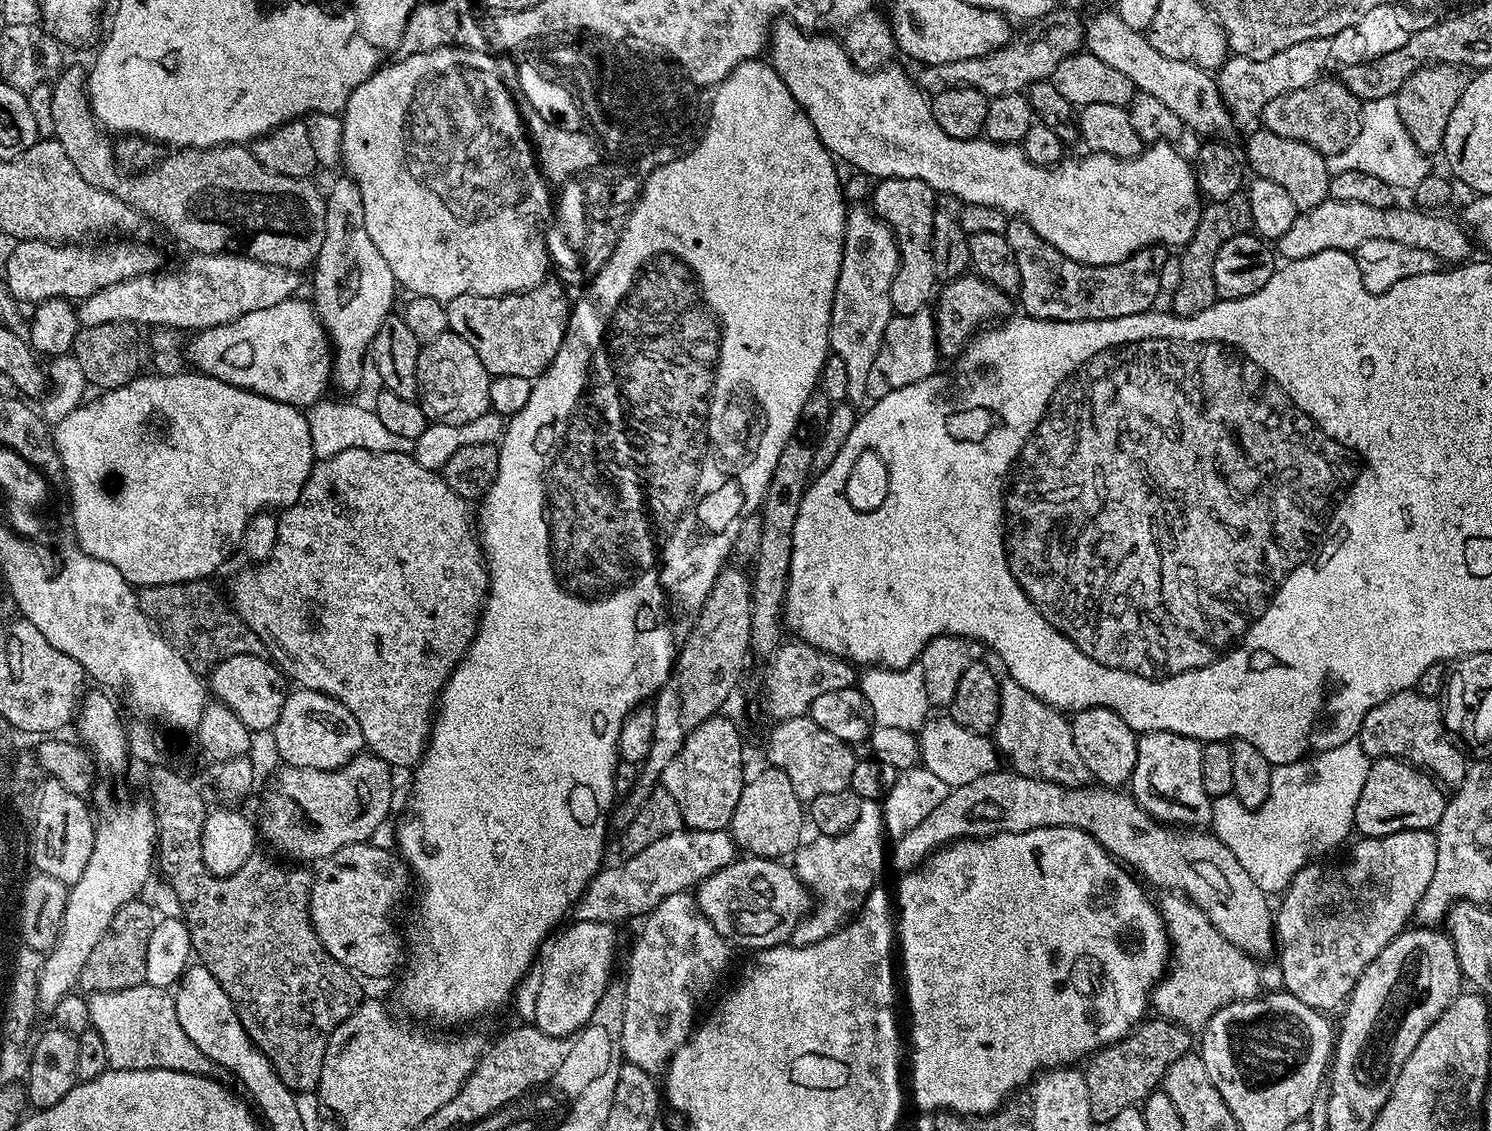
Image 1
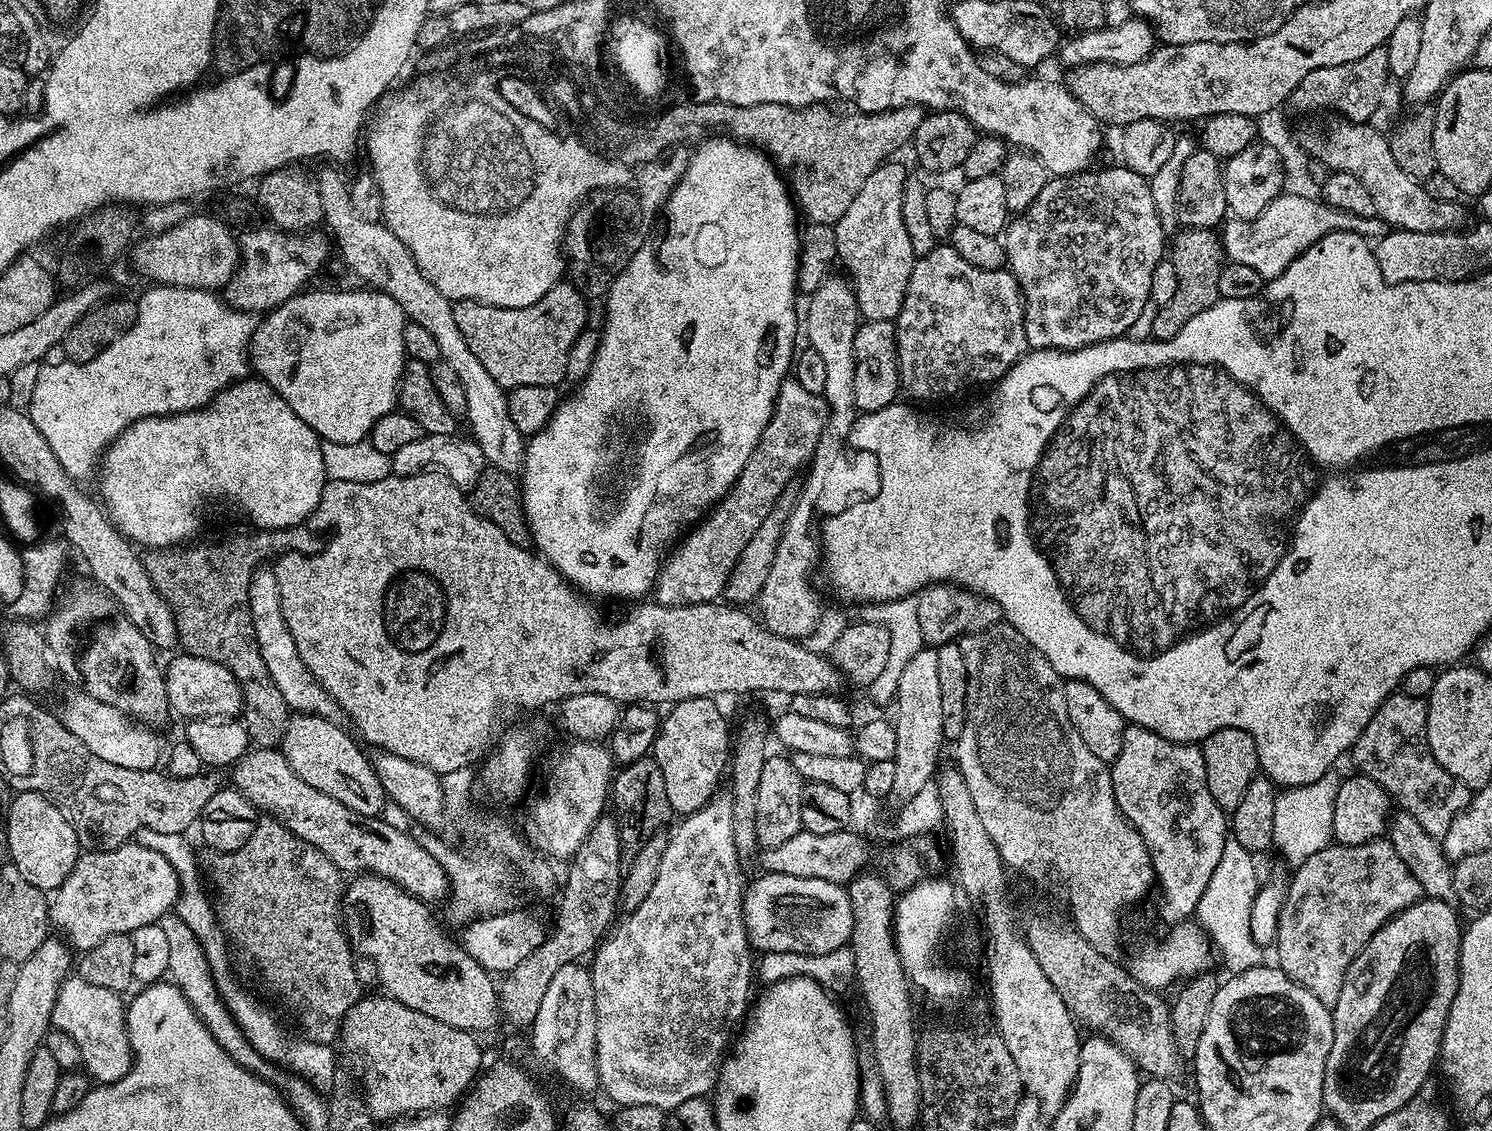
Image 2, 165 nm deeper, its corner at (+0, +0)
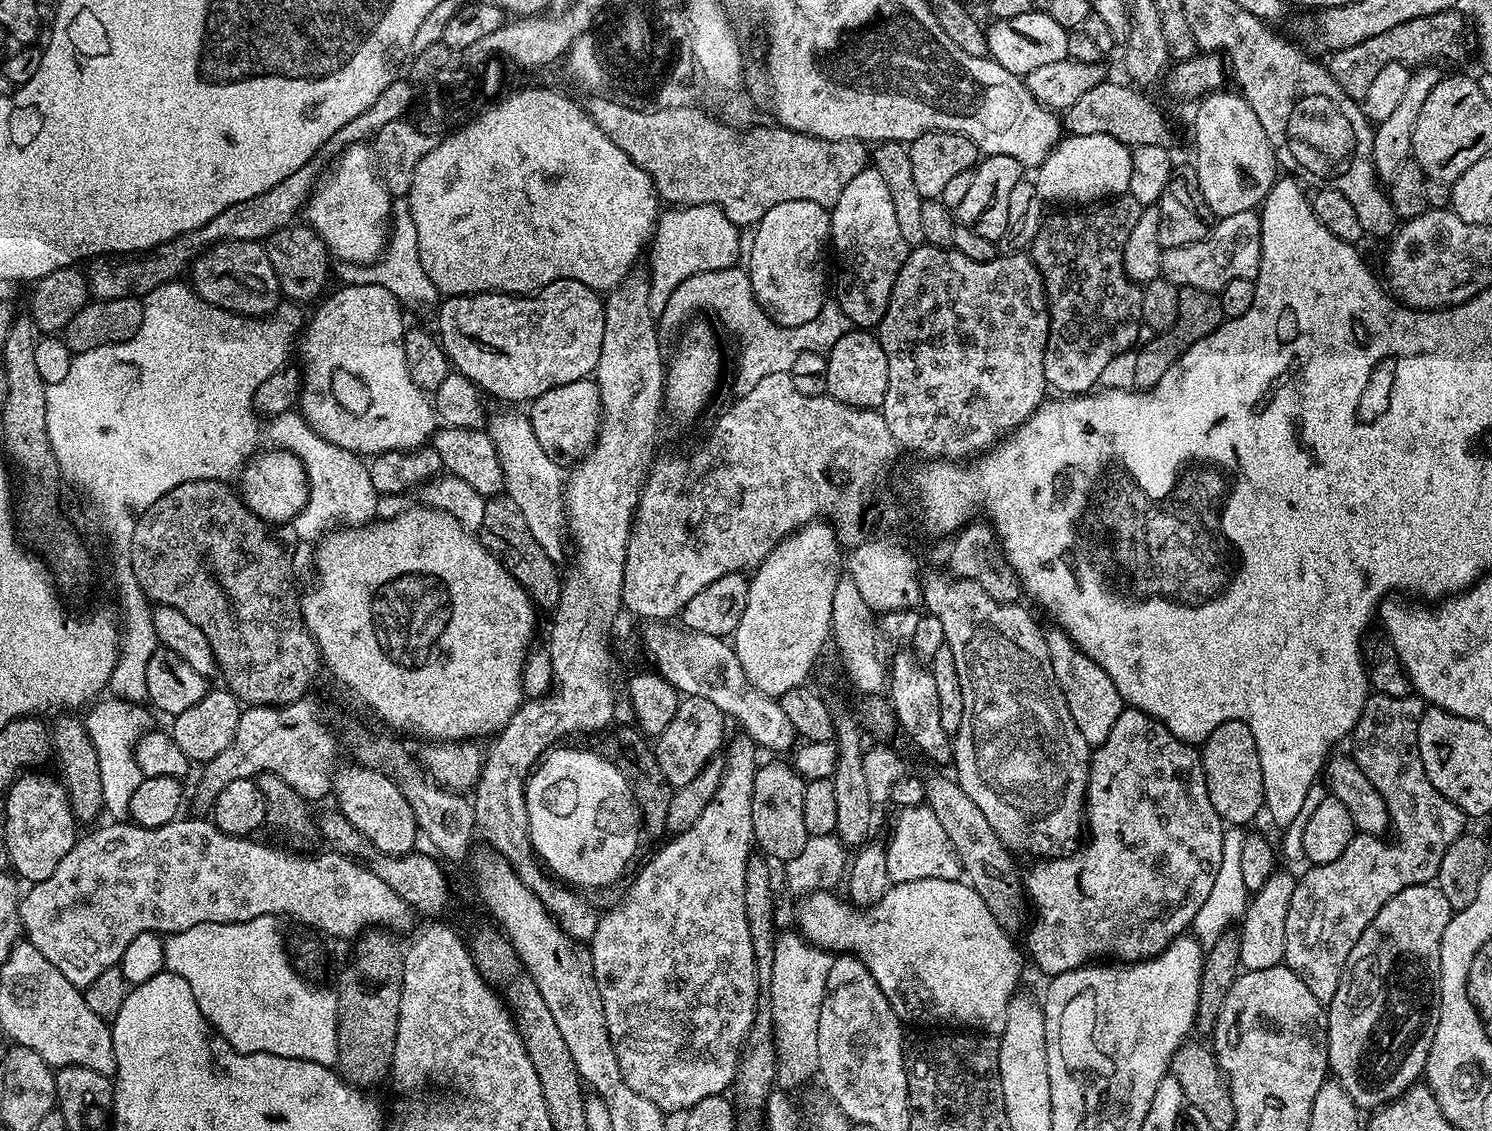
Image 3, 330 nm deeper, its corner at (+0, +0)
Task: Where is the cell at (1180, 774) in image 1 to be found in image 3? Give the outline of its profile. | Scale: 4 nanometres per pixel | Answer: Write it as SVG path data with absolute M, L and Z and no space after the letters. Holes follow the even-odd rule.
M1131 706L1125 707L1118 722L1114 722L1114 730L1110 730L1110 738L1106 738L1106 742L1095 745L1092 752L1092 765L1088 771L1088 789L1084 799L1086 839L1079 845L1080 853L1076 856L1080 864L1076 864L1072 856L1057 855L1055 858L1040 858L1033 863L1036 865L1029 870L1028 876L1026 872L1022 880L1031 907L1032 904L1036 907L1036 925L1028 932L1028 952L1032 955L1033 962L1045 972L1045 977L1066 974L1075 968L1085 967L1089 962L1103 961L1100 960L1103 956L1113 956L1111 959L1116 962L1149 960L1150 957L1157 956L1159 952L1170 947L1176 937L1185 935L1191 929L1195 915L1214 890L1214 878L1217 877L1218 868L1222 863L1223 838L1226 831L1220 815L1214 810L1214 806L1210 806L1210 794L1206 790L1201 753L1197 749L1195 752L1192 748L1195 747L1189 741L1180 740L1174 734L1170 734L1170 730L1166 730L1161 720L1155 720L1152 716Z

